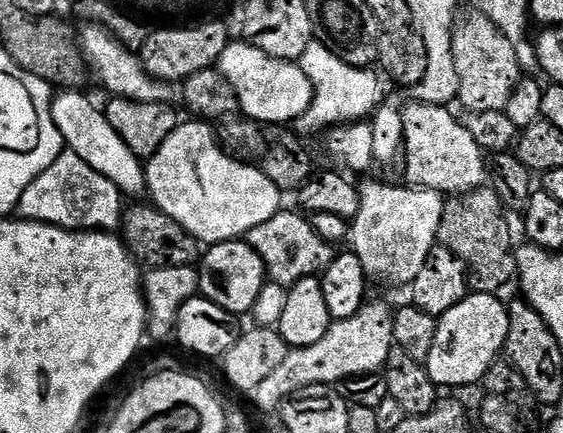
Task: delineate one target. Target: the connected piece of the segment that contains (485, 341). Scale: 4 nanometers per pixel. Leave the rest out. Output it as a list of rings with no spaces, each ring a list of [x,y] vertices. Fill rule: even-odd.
[[[470,292],[441,316],[436,338],[432,341],[432,354],[428,354],[425,362],[434,384],[451,390],[468,383],[482,382],[489,368],[503,355],[510,325],[510,309],[498,299],[493,292]]]

